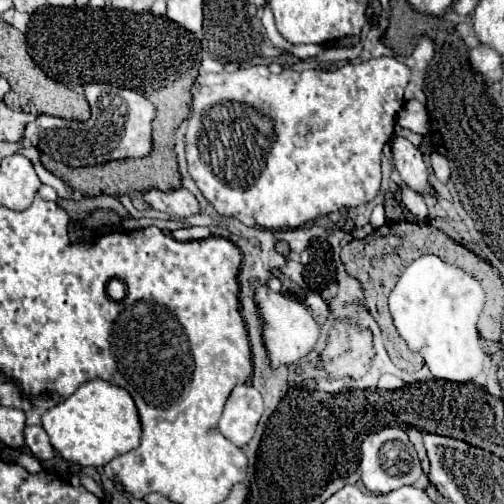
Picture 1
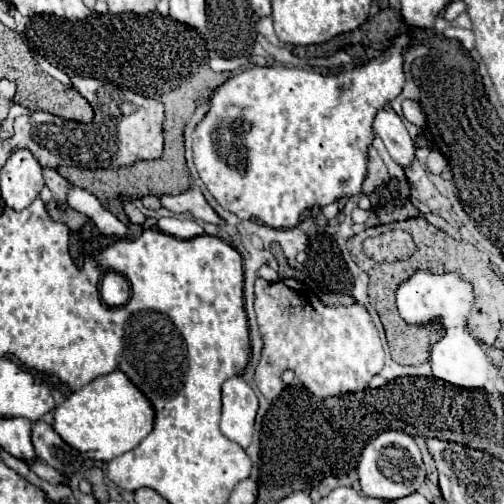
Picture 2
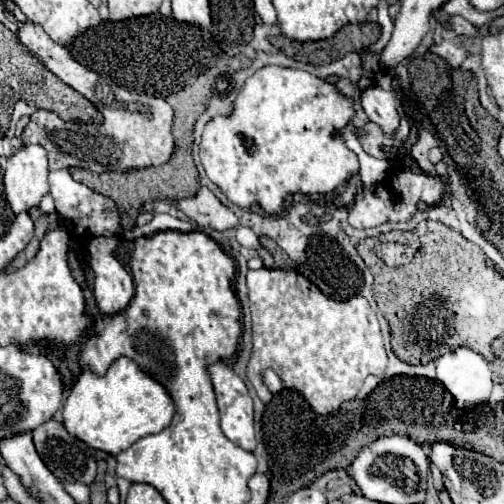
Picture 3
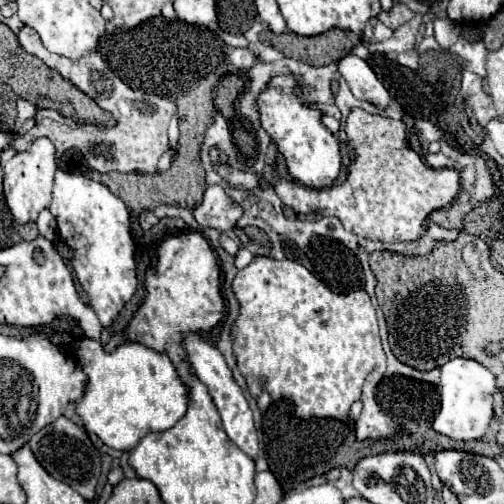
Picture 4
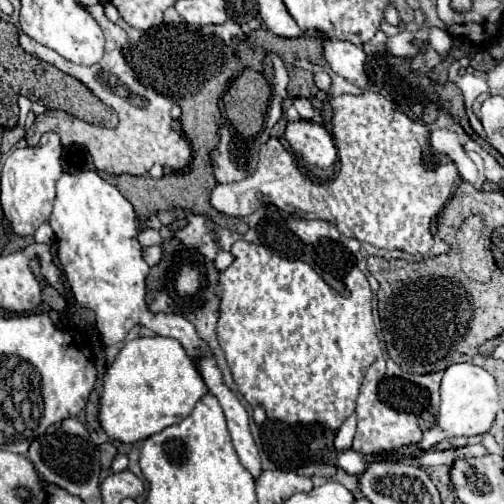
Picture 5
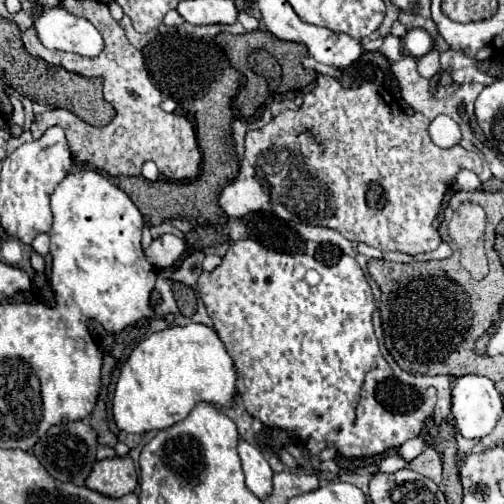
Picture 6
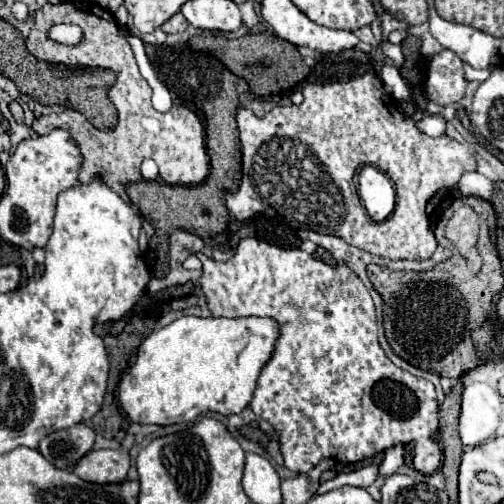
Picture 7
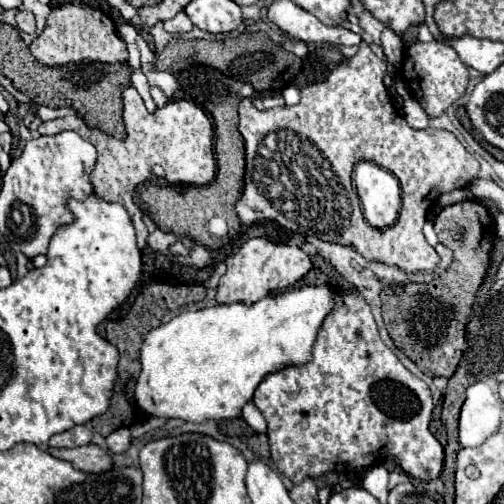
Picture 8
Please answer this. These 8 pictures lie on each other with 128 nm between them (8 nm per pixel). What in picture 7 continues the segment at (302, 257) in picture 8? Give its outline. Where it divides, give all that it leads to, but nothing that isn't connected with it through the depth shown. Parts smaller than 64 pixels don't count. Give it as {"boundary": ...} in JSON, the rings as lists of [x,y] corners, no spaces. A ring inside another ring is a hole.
{"boundary":[[[244,238],[244,240],[238,244],[236,254],[234,254],[228,262],[216,262],[214,258],[208,258],[208,256],[202,254],[202,252],[194,252],[194,254],[196,254],[196,256],[202,260],[202,264],[204,264],[204,272],[202,272],[202,278],[200,278],[200,288],[202,288],[204,296],[206,296],[206,304],[208,304],[208,308],[210,308],[210,312],[212,312],[214,318],[246,318],[246,316],[260,316],[260,318],[264,318],[264,316],[266,316],[266,318],[272,318],[272,320],[278,324],[280,336],[278,336],[278,340],[276,340],[276,348],[274,348],[270,360],[264,364],[264,368],[262,368],[262,372],[260,372],[260,378],[258,378],[256,392],[254,392],[254,398],[252,398],[252,402],[250,402],[250,408],[252,408],[252,412],[254,412],[256,416],[264,418],[266,422],[270,422],[270,424],[278,430],[278,434],[280,434],[280,448],[282,448],[282,454],[284,454],[284,466],[286,466],[286,468],[290,468],[290,470],[294,470],[294,472],[310,472],[322,458],[334,458],[334,460],[344,462],[344,464],[348,464],[348,462],[358,462],[358,460],[370,458],[370,456],[374,456],[374,454],[378,454],[378,452],[384,452],[384,450],[388,450],[388,448],[394,446],[394,444],[408,444],[408,442],[414,442],[414,444],[416,444],[416,446],[414,446],[414,468],[416,468],[418,472],[422,472],[422,474],[432,474],[432,472],[436,472],[436,470],[440,468],[442,454],[440,454],[438,444],[434,444],[434,440],[432,440],[432,434],[434,434],[436,428],[438,428],[438,400],[436,400],[434,384],[428,382],[428,380],[424,380],[424,378],[416,378],[416,376],[408,374],[406,370],[394,366],[394,364],[386,358],[384,350],[382,350],[380,344],[378,344],[376,312],[374,312],[372,296],[370,296],[368,288],[364,286],[364,282],[356,276],[356,272],[354,272],[348,264],[338,262],[336,266],[328,266],[328,264],[316,260],[312,254],[308,254],[308,252],[304,252],[304,250],[284,250],[284,248],[272,246],[272,244],[262,242],[262,240],[256,240],[256,238]],[[379,365],[381,365],[381,379],[385,376],[386,379],[383,380],[390,379],[392,382],[396,381],[398,386],[402,386],[402,394],[404,394],[402,398],[404,398],[404,400],[414,400],[414,396],[418,398],[419,408],[414,412],[414,416],[408,412],[408,408],[402,408],[402,406],[400,406],[402,400],[396,400],[398,406],[392,408],[392,416],[396,416],[396,418],[390,418],[388,412],[384,412],[382,408],[376,406],[376,402],[372,400],[372,388],[374,388],[378,382],[382,382],[382,380],[379,380],[379,377],[377,377],[377,379],[374,377],[379,376]],[[364,432],[372,432],[372,438],[366,438],[366,440],[370,440],[370,442],[364,442]]]}

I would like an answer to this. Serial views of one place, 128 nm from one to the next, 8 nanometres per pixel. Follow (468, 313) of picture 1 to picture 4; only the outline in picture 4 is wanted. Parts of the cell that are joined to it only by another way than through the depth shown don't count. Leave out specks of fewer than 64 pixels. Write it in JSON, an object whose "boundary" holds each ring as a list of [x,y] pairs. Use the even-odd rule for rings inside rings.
{"boundary":[[[452,358],[442,368],[442,408],[432,424],[432,428],[452,440],[478,440],[482,438],[492,420],[492,404],[494,404],[494,390],[496,390],[496,378],[494,374],[478,364],[472,358]]]}

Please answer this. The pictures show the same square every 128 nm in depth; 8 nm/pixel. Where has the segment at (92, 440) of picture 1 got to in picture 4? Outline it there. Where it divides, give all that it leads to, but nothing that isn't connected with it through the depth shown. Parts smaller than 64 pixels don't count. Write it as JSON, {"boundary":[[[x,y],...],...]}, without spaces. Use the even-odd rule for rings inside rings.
{"boundary":[[[84,338],[76,346],[76,358],[88,376],[84,396],[76,402],[76,414],[84,428],[96,434],[106,446],[130,450],[148,432],[164,432],[184,416],[188,388],[176,376],[166,354],[158,354],[136,342],[126,342],[112,354],[106,354],[100,342]]]}

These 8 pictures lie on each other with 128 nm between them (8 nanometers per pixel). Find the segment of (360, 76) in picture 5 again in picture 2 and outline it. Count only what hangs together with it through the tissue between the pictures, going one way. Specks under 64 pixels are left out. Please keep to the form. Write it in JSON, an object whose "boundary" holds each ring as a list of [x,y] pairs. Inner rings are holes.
{"boundary":[[[392,108],[376,114],[374,132],[382,138],[382,142],[386,144],[386,148],[396,164],[400,164],[402,168],[412,166],[412,162],[416,160],[416,146],[406,130],[402,118]]]}

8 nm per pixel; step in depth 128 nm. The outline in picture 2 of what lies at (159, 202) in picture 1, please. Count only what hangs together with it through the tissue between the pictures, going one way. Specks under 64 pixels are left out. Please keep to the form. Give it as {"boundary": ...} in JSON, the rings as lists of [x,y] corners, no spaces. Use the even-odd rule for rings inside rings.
{"boundary":[[[190,188],[176,196],[160,196],[160,202],[164,208],[168,208],[174,214],[186,214],[202,222],[222,224],[222,220],[216,216],[216,212],[210,208],[210,204],[204,200],[200,188]]]}

